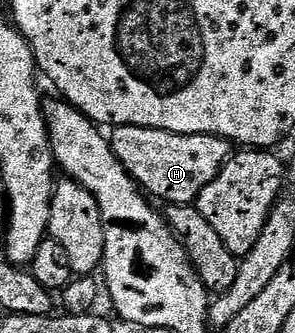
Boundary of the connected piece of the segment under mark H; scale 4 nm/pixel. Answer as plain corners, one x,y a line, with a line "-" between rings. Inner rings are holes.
118,125
111,130
110,140
116,158
124,165
124,170
129,177
145,194
153,198
161,197
168,201
169,206
191,206
200,197
200,192
210,184
214,178
220,175
220,168
233,156
234,145
223,137
206,135
205,133
175,133
174,131
162,131
150,127
138,127
137,125

